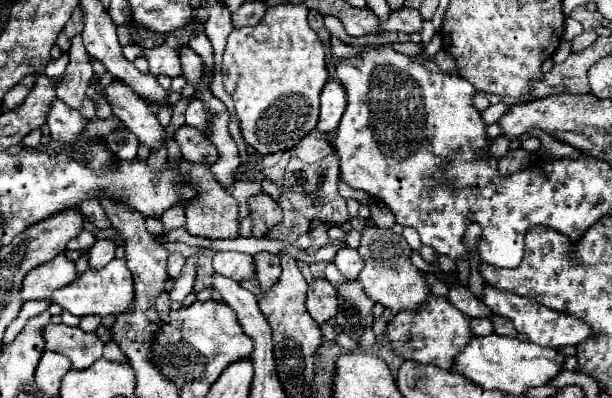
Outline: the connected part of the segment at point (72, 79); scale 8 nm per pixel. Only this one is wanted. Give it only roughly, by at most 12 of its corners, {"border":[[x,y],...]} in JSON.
{"border":[[80,36],[70,40],[70,62],[56,80],[56,96],[84,118],[94,118],[86,96],[94,76]]}

